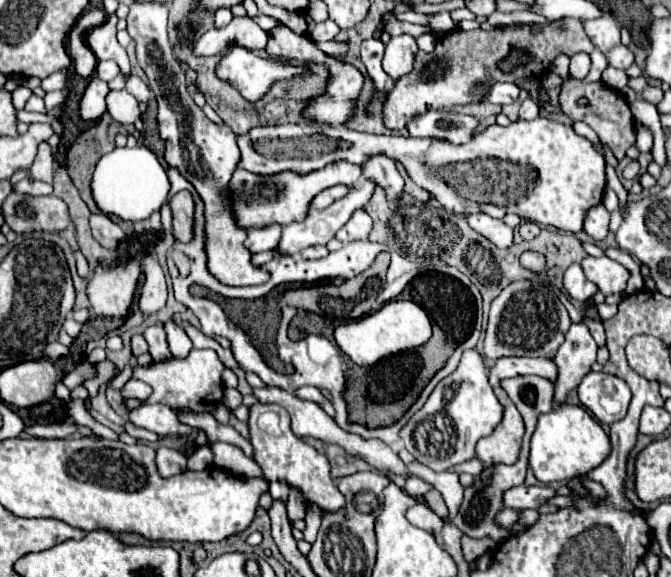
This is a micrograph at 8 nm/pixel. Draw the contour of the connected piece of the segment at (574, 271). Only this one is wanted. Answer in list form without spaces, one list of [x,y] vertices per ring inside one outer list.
[[[579,263],[569,265],[569,269],[563,275],[563,287],[569,293],[569,297],[573,297],[573,299],[577,299],[581,303],[585,303],[587,299],[591,299],[597,293],[597,285],[587,281],[587,277],[581,271]]]

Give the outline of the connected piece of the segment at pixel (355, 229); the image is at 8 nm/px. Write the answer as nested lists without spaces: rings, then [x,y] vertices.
[[[357,209],[353,213],[353,217],[349,219],[347,225],[343,225],[337,233],[337,239],[347,243],[347,241],[361,241],[367,239],[367,235],[371,233],[371,217],[365,213],[365,209]]]

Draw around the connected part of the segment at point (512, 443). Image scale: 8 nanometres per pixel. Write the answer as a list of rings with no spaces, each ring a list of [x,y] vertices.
[[[495,387],[495,395],[503,405],[503,419],[489,437],[483,437],[477,443],[477,457],[487,465],[499,465],[499,463],[509,465],[515,463],[519,457],[525,427],[521,413],[517,411],[509,395],[501,387]]]

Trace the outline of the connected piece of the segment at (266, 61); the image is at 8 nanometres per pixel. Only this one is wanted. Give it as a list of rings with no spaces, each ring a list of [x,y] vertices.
[[[241,45],[229,47],[227,53],[221,57],[221,61],[217,63],[217,77],[221,81],[227,81],[233,89],[237,89],[241,93],[241,97],[245,97],[249,103],[261,101],[277,81],[289,81],[295,77],[305,77],[309,73],[311,73],[309,65],[289,63],[289,61],[283,61],[277,57],[259,57],[251,49],[241,47]]]

